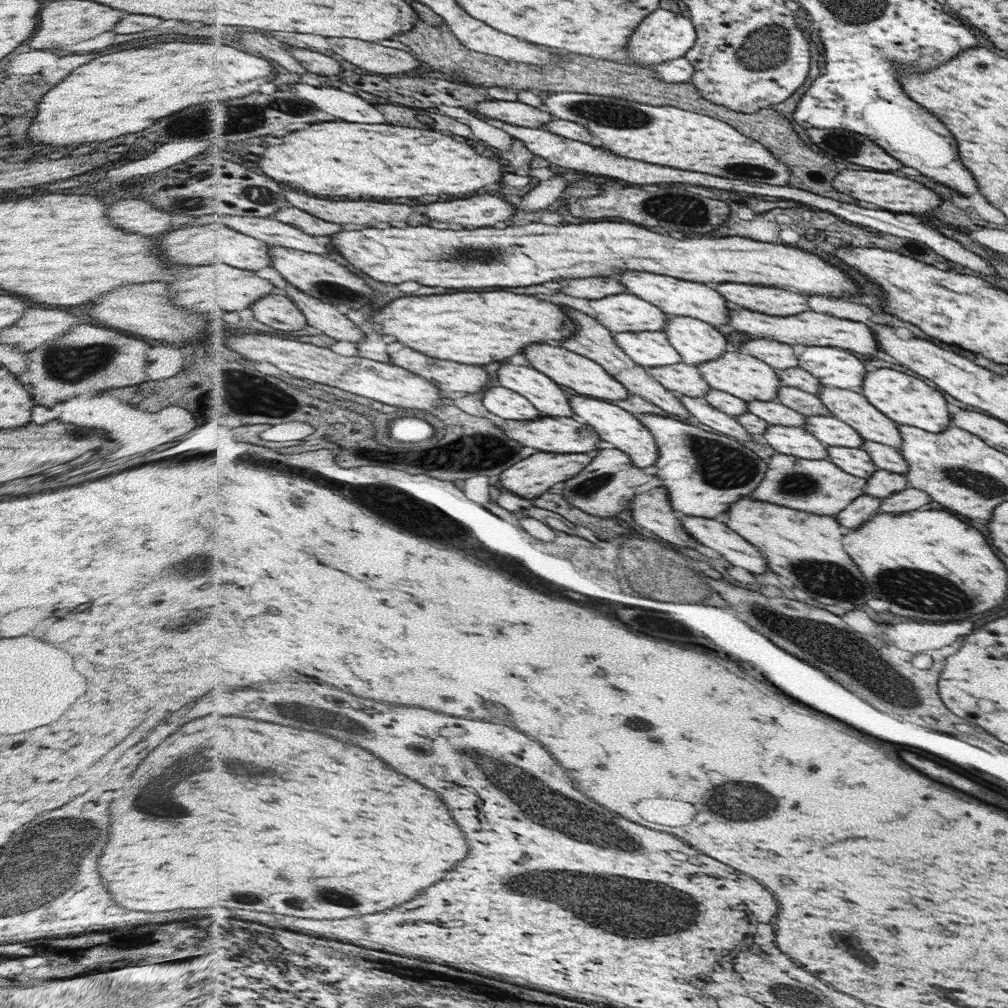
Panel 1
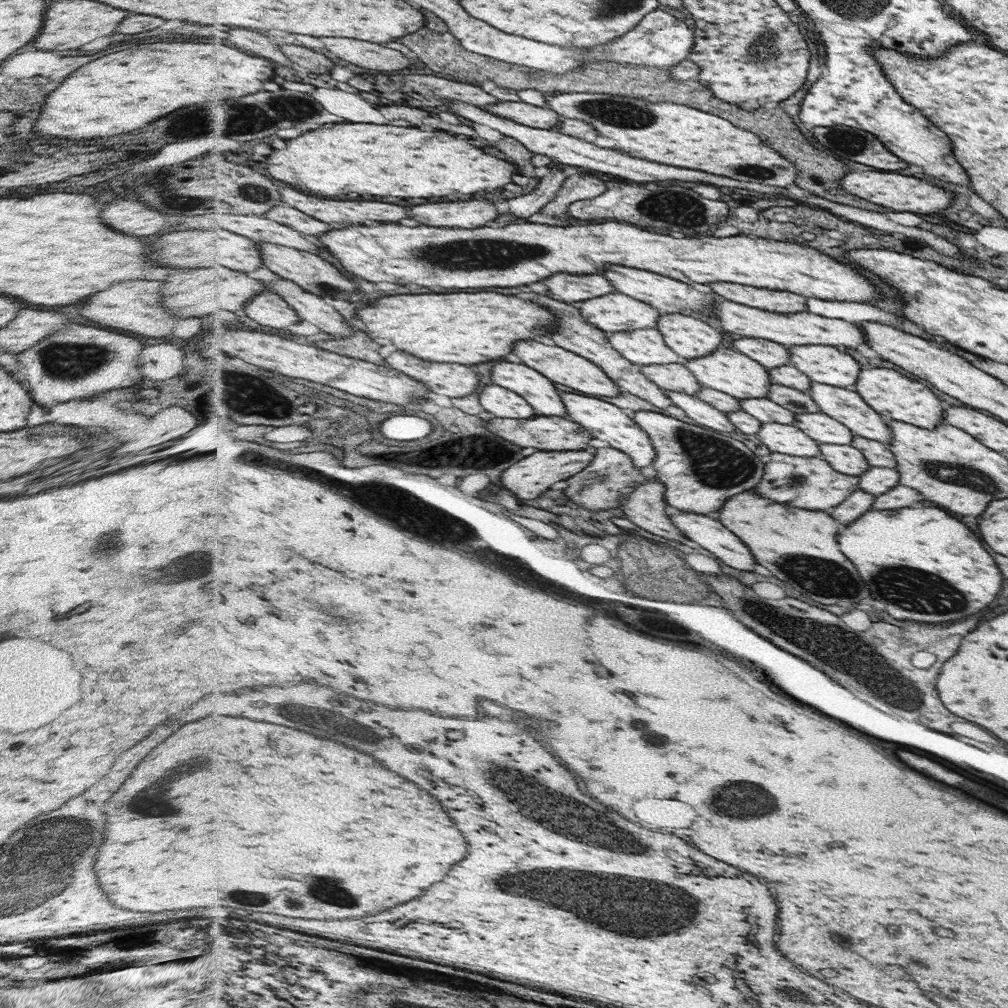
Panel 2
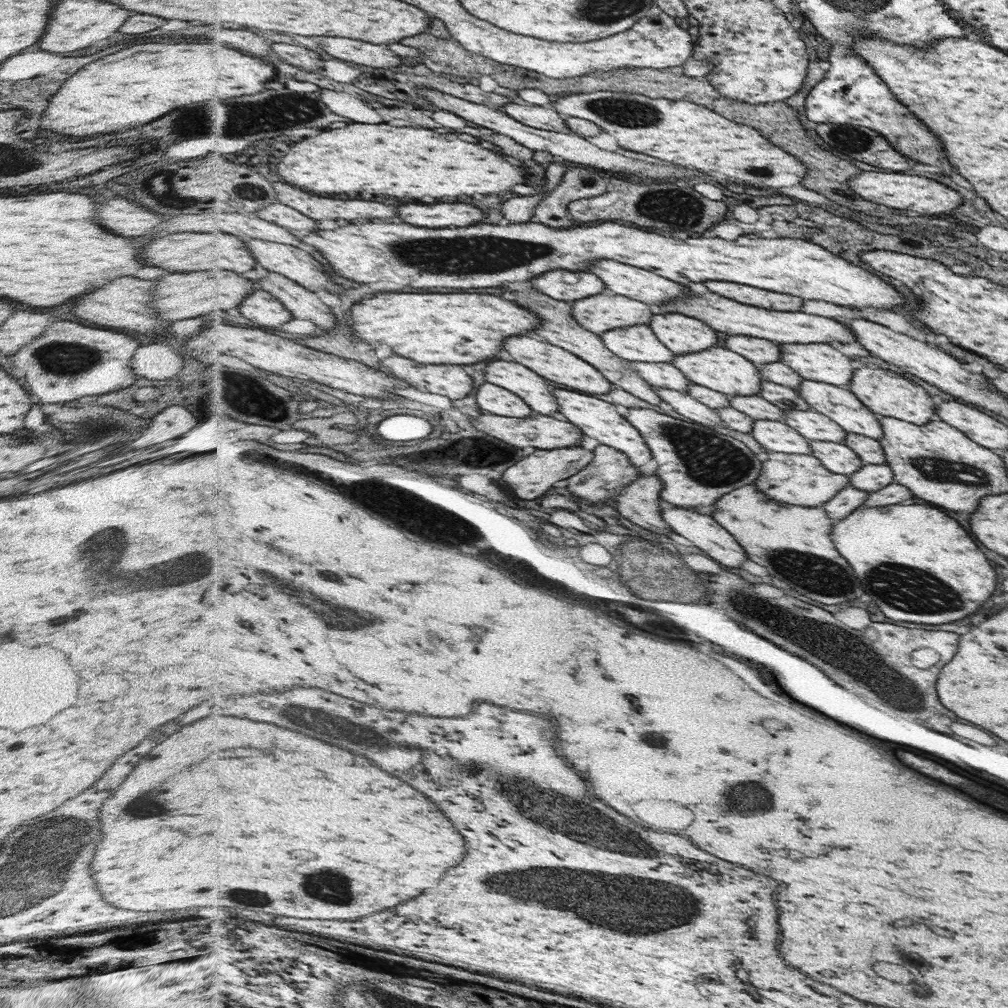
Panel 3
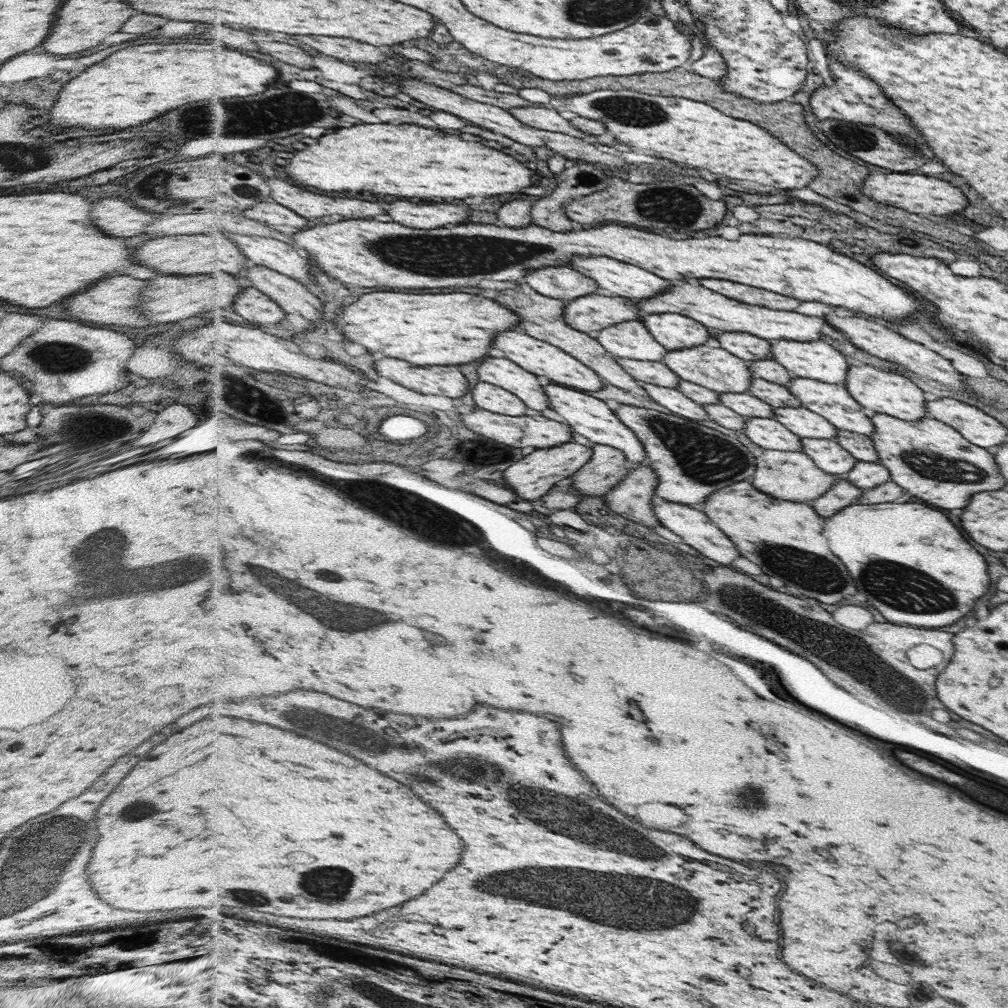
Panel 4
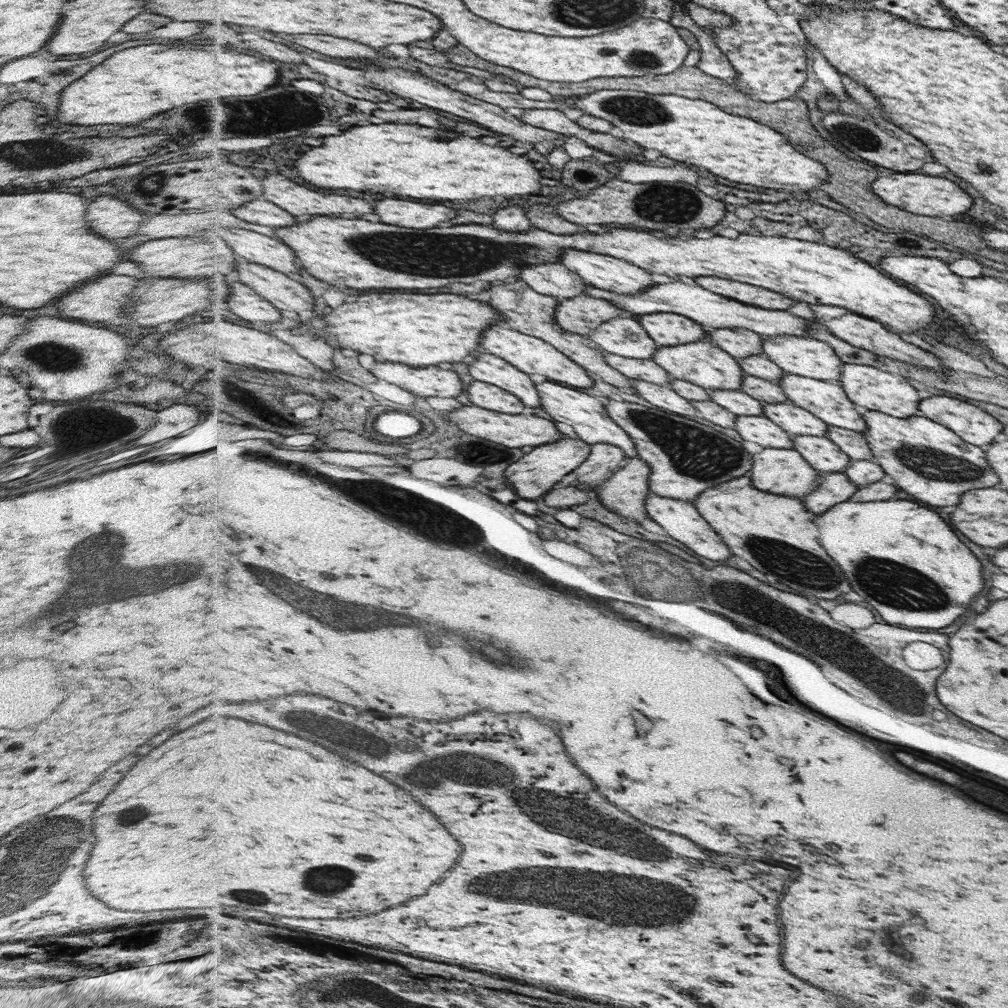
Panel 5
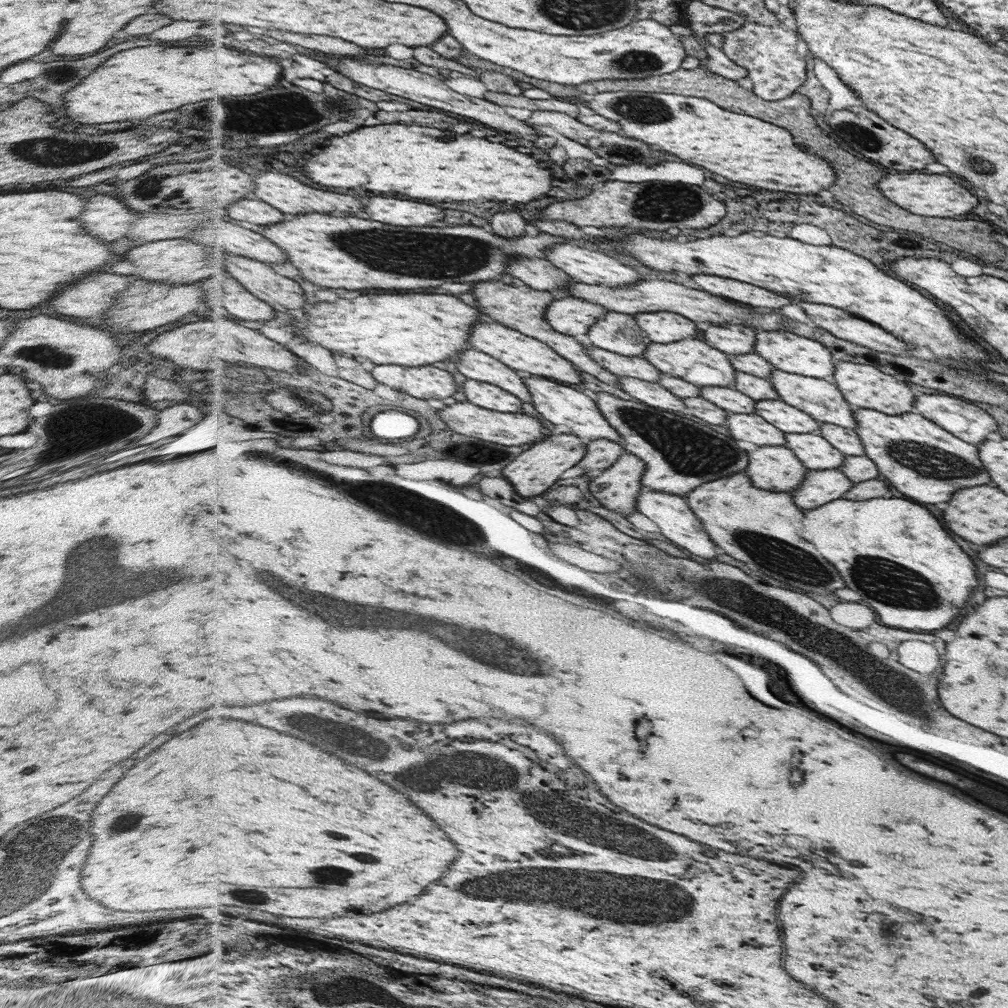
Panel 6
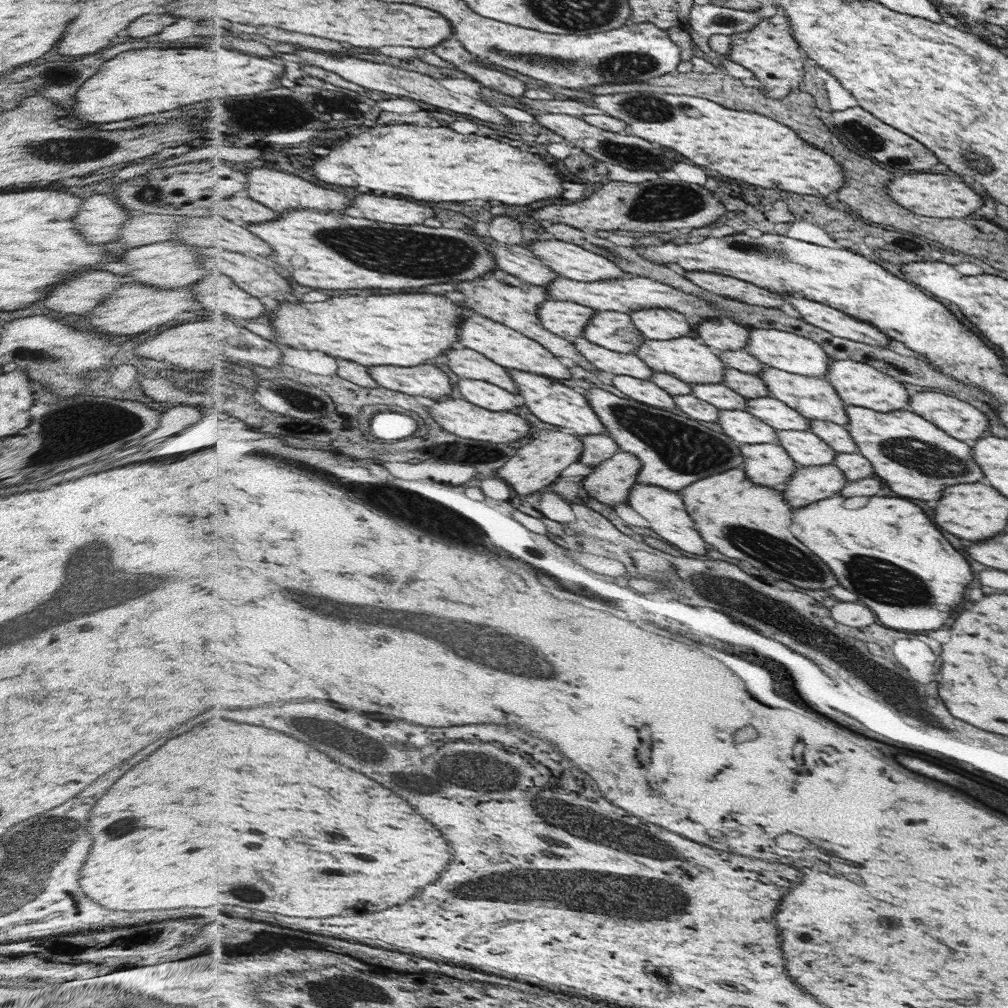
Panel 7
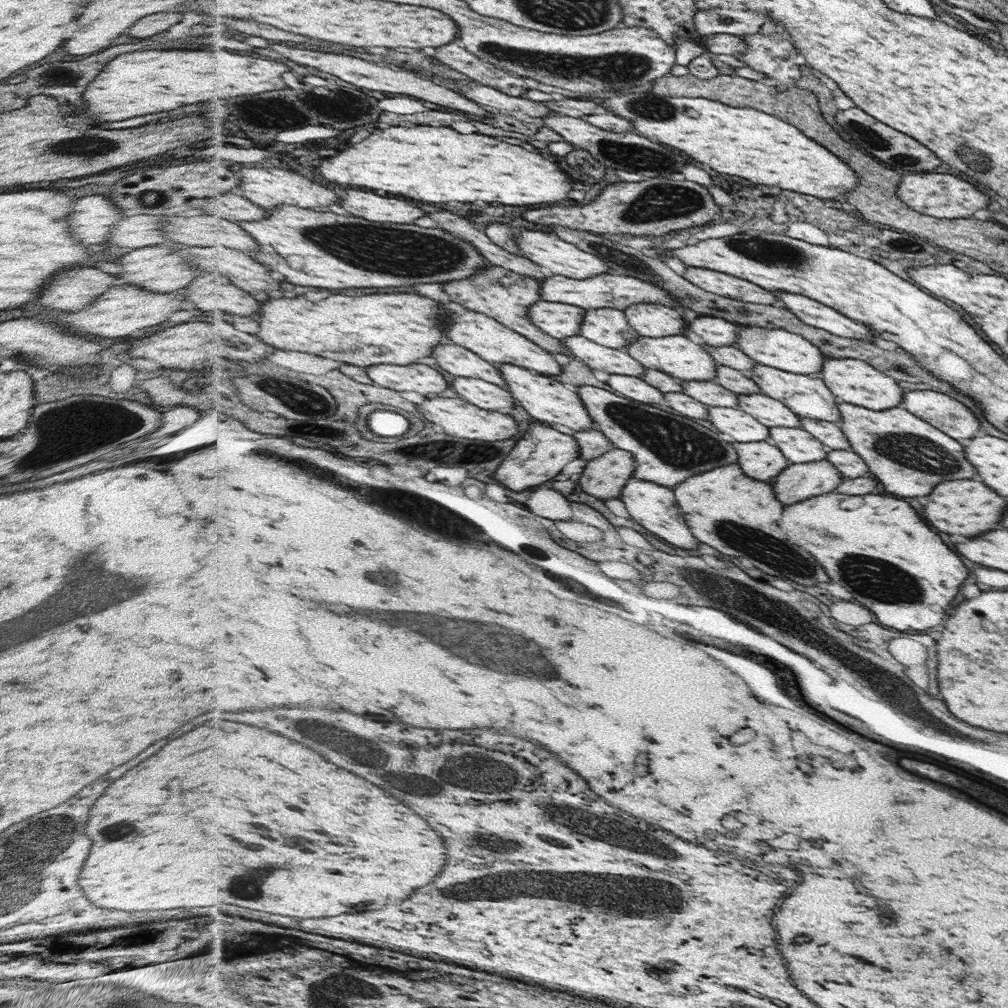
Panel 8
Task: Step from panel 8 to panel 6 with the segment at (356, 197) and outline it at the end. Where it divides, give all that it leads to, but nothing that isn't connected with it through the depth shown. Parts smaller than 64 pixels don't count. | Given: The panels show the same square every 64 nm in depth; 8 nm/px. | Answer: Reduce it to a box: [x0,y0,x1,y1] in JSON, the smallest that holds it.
[368,196,448,226]

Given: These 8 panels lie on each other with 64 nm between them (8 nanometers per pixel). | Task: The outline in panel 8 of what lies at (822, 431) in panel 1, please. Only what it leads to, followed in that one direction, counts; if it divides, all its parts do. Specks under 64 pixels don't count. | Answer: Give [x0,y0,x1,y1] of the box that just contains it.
[737,394,802,428]

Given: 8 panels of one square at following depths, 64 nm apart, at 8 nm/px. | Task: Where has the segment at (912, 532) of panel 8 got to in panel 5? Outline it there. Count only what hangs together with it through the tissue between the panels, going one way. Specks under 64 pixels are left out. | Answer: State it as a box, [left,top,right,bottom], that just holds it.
[814,500,984,628]

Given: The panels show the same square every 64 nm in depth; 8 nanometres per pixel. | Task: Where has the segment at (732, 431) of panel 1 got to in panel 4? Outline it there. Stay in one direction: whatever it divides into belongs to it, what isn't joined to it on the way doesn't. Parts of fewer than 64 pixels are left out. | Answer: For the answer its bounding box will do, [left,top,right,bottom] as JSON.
[641,382,713,423]

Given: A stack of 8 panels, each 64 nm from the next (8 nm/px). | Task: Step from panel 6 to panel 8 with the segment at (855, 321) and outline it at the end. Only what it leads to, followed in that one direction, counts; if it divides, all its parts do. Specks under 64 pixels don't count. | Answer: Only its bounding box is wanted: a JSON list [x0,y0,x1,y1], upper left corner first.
[776,292,876,341]

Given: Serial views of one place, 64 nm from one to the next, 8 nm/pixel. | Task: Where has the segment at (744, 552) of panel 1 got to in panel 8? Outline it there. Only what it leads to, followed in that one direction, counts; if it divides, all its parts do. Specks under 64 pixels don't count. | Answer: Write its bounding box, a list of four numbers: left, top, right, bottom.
[620,477,698,551]

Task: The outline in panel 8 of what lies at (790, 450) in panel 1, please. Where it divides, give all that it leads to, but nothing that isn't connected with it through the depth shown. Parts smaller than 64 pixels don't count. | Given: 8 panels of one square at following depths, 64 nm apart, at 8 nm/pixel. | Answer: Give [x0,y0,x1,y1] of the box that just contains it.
[708,406,771,442]

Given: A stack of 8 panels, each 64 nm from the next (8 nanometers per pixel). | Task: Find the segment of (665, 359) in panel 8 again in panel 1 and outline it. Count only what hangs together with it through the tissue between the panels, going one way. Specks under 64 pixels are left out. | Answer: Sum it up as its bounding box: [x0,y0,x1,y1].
[696,351,783,403]

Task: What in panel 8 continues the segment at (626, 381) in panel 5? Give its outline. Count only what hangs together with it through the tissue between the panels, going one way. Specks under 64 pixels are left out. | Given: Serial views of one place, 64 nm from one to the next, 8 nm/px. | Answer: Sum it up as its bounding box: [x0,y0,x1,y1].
[444,268,575,358]

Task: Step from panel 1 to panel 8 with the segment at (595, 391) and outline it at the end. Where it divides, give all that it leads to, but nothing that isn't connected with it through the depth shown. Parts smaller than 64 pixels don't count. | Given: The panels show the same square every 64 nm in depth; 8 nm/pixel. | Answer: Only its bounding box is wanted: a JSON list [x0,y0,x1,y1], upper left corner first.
[446,306,563,377]

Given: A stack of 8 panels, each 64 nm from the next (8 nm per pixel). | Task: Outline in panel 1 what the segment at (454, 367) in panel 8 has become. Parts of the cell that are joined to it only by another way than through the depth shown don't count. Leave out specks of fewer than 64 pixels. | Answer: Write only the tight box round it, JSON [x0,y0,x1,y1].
[497,363,575,418]

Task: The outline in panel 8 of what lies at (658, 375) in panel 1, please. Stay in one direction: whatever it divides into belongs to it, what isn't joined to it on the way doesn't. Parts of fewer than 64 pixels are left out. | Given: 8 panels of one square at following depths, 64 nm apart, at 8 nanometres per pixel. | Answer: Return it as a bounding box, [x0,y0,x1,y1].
[562,335,646,378]

